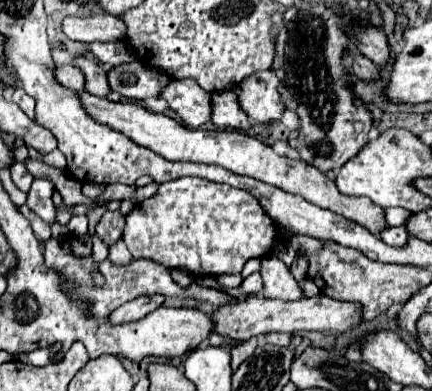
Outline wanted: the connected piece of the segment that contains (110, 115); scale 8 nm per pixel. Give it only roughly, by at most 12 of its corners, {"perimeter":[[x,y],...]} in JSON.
{"perimeter":[[77,93],[99,123],[169,161],[259,179],[379,235],[385,211],[233,129],[189,129]]}

